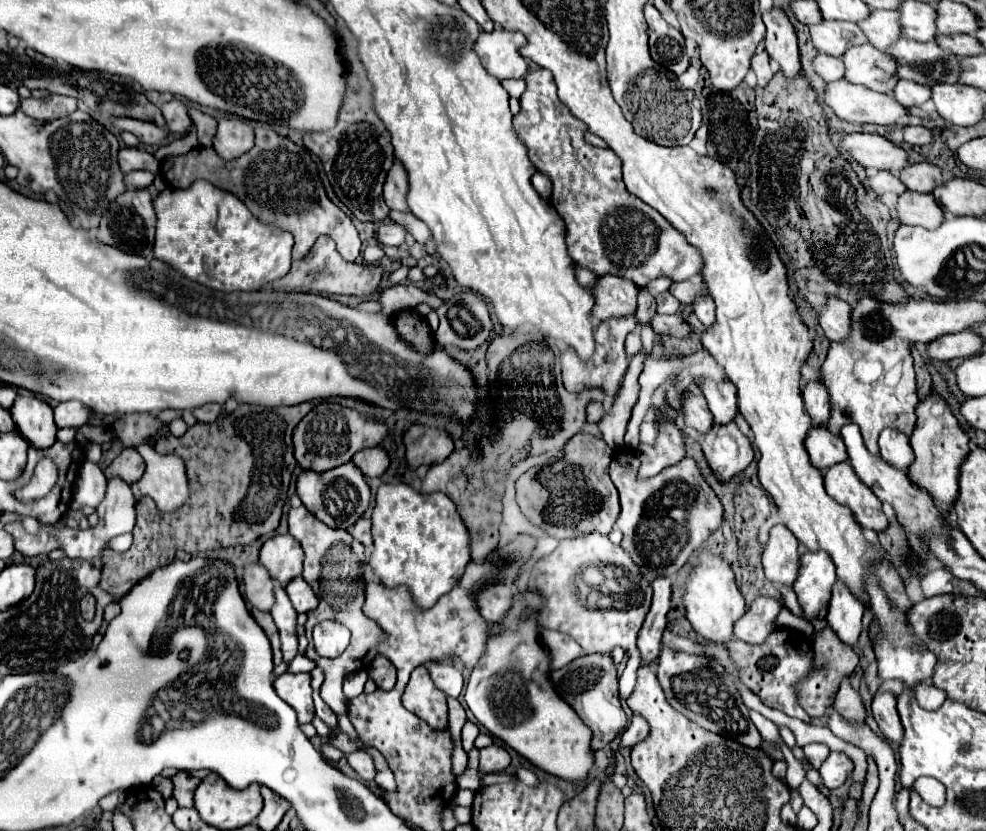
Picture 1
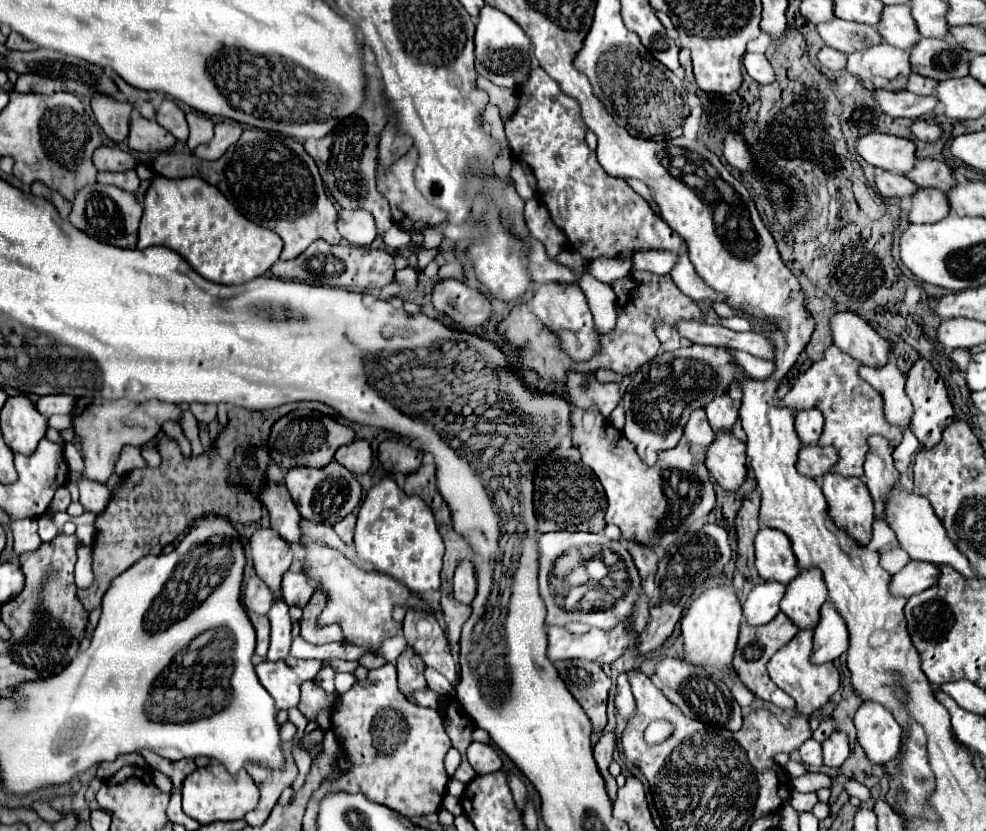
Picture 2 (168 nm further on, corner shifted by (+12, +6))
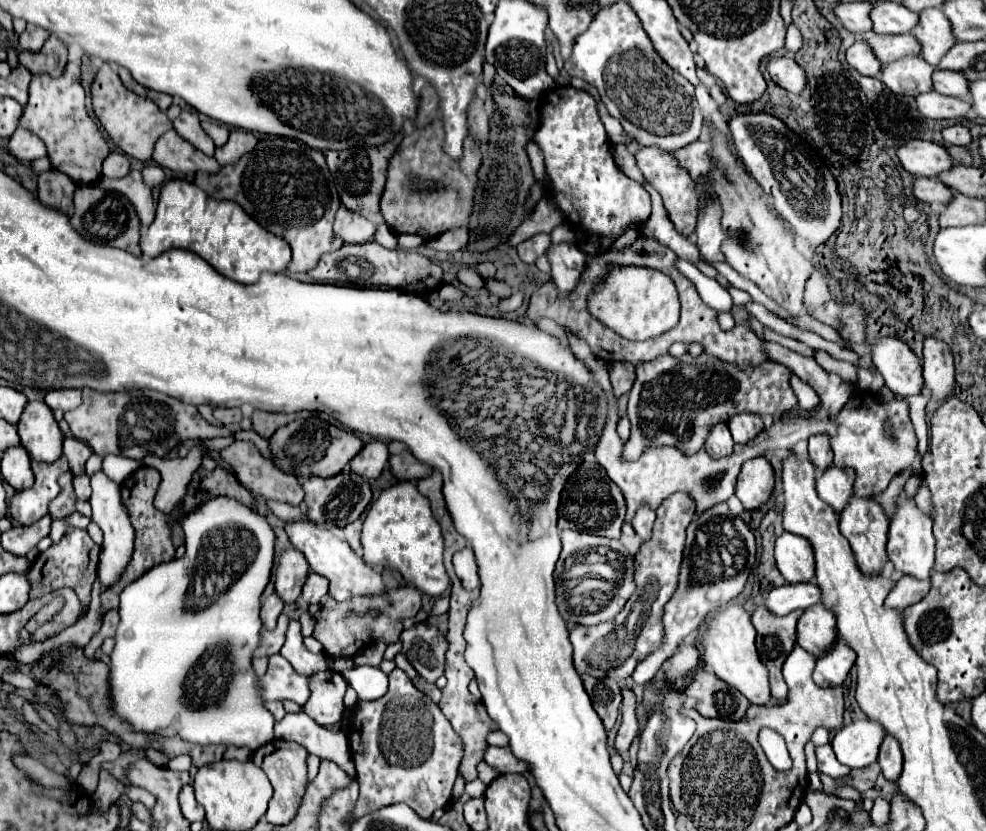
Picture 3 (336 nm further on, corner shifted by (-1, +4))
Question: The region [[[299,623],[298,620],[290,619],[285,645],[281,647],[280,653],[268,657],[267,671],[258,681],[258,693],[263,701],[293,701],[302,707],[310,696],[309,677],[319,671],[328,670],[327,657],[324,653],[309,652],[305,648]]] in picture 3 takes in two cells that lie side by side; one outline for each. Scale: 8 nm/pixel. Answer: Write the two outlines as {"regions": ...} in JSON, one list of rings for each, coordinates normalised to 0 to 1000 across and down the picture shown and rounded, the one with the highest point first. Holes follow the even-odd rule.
{"regions":[[[[294,745],[290,761],[289,776],[285,779],[285,788],[289,791],[301,811],[318,813],[324,807],[332,807],[332,791],[329,786],[313,785],[309,780],[308,768],[305,764],[305,752],[302,746]]],[[[285,786],[272,792],[271,807],[262,819],[263,839],[267,844],[297,844],[308,850],[314,838],[313,815],[301,811]]]]}

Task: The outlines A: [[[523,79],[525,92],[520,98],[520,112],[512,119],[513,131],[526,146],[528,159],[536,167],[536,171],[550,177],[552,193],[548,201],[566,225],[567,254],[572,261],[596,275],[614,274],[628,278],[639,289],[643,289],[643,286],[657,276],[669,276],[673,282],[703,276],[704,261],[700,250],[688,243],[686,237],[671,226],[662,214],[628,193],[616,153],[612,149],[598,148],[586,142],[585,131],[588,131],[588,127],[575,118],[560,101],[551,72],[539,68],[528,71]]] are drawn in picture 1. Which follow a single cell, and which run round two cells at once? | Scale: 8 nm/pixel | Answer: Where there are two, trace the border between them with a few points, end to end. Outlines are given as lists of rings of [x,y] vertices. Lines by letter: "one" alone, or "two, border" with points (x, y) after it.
A: one

